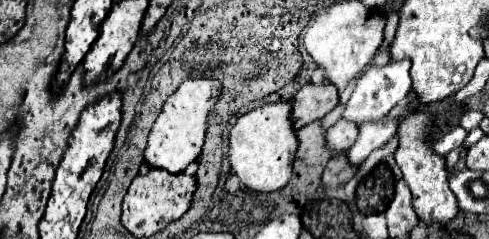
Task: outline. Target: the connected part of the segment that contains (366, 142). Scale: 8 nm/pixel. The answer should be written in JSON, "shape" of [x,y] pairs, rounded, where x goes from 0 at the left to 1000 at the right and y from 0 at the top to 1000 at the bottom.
{"shape":[[[810,494],[785,510],[744,510],[736,536],[736,561],[724,594],[724,611],[708,636],[708,661],[720,695],[736,695],[765,628],[785,611],[806,561],[810,561]]]}

